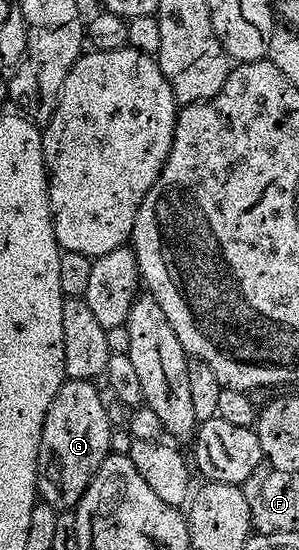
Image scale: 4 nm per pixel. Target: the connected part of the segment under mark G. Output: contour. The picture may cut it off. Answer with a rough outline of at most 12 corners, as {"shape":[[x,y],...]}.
{"shape":[[67,379],[48,405],[38,494],[77,507],[111,454],[98,385]]}

